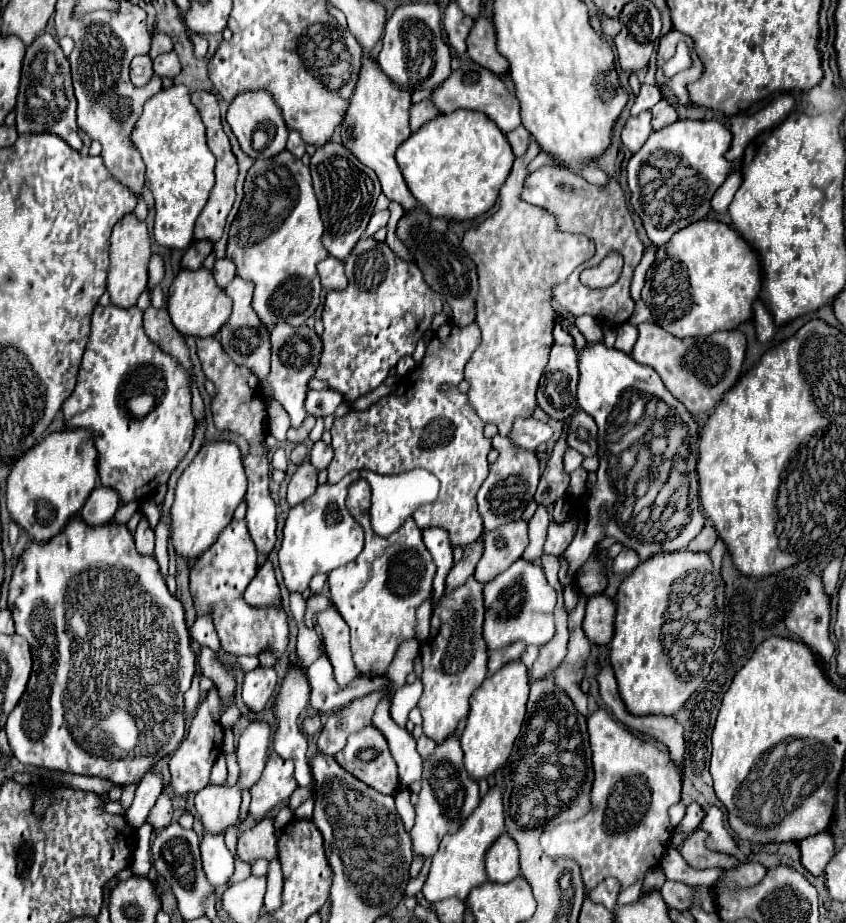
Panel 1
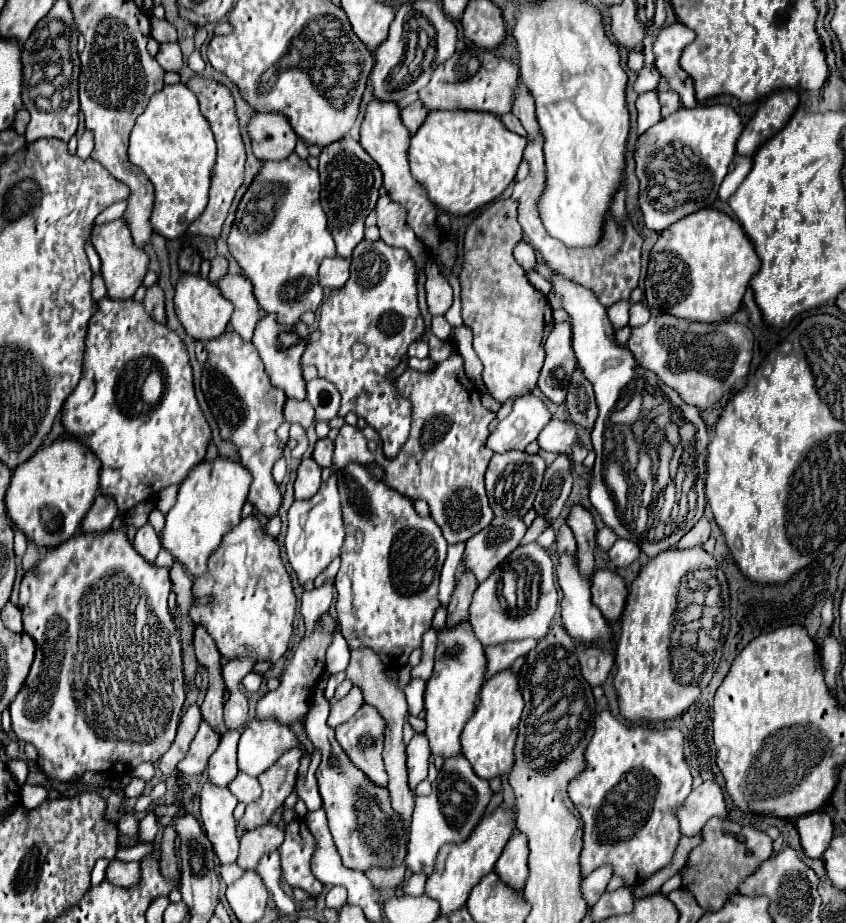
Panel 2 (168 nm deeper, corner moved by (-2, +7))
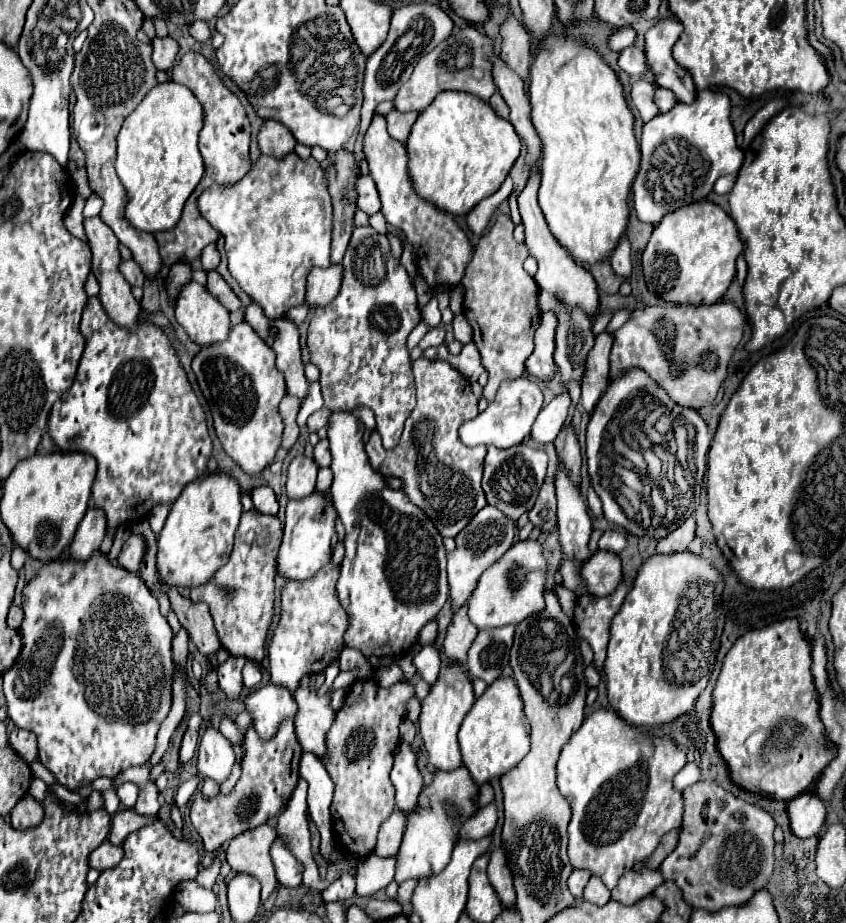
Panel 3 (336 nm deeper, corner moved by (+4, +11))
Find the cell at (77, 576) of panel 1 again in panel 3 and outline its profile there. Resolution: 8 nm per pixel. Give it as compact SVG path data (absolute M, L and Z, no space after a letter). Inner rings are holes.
M96 553L90 557L86 563L78 563L74 559L56 559L46 563L40 573L24 587L24 621L20 627L20 637L22 637L22 651L18 659L14 661L14 667L6 669L4 673L4 695L8 703L8 715L20 729L28 729L38 735L38 739L50 739L48 743L38 741L38 759L44 767L52 771L56 781L64 785L70 791L76 791L84 781L94 781L96 777L108 777L114 779L120 771L134 767L134 765L144 765L146 763L146 739L156 739L160 723L170 711L172 703L172 679L176 673L176 667L172 663L172 653L170 653L170 643L172 643L172 629L166 621L166 617L158 609L158 599L150 593L150 589L144 585L138 573L128 573L122 567L114 567L102 553Z

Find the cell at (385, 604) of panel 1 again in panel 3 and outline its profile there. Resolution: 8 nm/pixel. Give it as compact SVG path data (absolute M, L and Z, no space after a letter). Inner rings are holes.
M332 411L328 419L328 441L332 451L334 483L330 489L332 503L346 527L346 555L336 585L338 599L350 617L344 643L352 649L358 649L362 655L376 657L404 657L414 647L420 629L436 619L438 611L448 599L448 581L446 581L446 549L442 535L434 523L406 499L402 489L390 489L382 475L378 475L364 451L362 443L364 423L352 411Z

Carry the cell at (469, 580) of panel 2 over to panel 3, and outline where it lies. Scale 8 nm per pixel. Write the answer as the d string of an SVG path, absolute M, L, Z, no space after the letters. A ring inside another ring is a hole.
M466 605L460 607L452 617L452 623L448 625L448 633L444 639L444 653L450 663L466 665L466 655L472 647L476 633L478 633L478 629L474 627L474 623L470 623Z

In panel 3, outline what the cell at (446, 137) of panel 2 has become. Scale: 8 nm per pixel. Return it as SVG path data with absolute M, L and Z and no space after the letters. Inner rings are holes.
M444 91L418 115L406 141L412 187L438 209L468 215L474 205L500 189L520 147L522 141L512 123L498 117L486 101L464 91Z

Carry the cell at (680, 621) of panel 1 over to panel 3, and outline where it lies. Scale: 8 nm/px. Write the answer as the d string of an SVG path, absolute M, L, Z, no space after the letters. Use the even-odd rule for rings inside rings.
M688 551L670 555L656 553L644 561L634 579L634 587L628 591L620 611L612 619L608 657L602 669L608 701L628 725L636 729L666 725L694 707L698 695L708 685L720 647L720 635L724 629L722 587L720 573L706 559Z

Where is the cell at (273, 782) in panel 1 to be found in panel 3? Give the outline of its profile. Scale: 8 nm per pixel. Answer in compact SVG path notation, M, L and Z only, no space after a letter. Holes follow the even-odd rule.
M286 719L282 727L278 727L278 733L274 739L262 741L258 739L258 733L254 727L248 727L246 743L244 743L244 759L242 759L242 775L238 783L234 785L230 795L216 795L216 797L204 797L202 791L194 795L192 807L190 807L190 819L196 831L200 833L206 851L214 853L218 851L226 841L234 839L236 835L254 829L258 825L264 825L270 817L276 817L288 803L290 793L296 787L298 781L298 763L302 757L302 747L294 733L294 721Z

